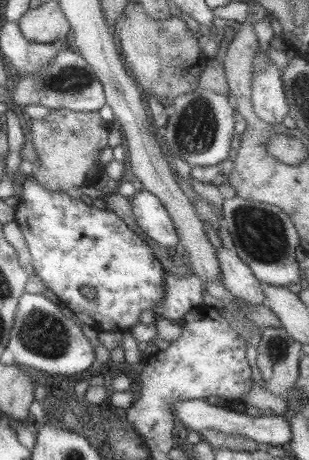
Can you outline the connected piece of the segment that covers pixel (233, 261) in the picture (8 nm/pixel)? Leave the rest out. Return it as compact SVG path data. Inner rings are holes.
M226 248L216 249L216 259L220 266L220 281L236 299L244 300L248 304L265 304L263 285L243 264L238 256Z

